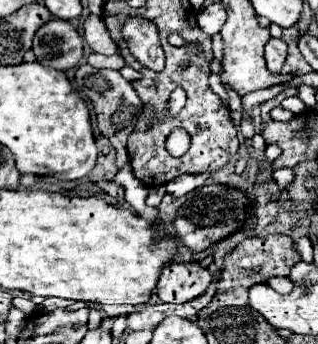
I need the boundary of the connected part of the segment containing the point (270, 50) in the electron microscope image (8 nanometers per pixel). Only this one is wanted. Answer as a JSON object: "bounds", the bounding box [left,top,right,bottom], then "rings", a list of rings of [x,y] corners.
{"bounds":[265,39,287,73],"rings":[[[269,39],[265,45],[265,59],[271,73],[279,73],[287,55],[287,45],[283,39]]]}

